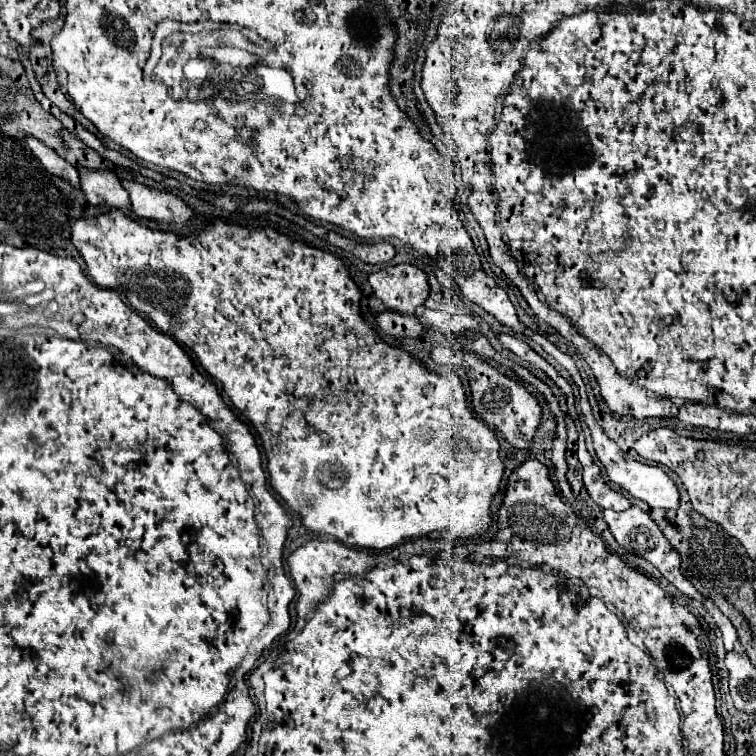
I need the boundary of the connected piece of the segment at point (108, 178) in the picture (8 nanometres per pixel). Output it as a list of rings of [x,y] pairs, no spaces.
[[[81,168],[79,178],[81,178],[81,190],[91,206],[105,206],[131,214],[129,192],[121,186],[121,180],[111,170],[91,172]]]

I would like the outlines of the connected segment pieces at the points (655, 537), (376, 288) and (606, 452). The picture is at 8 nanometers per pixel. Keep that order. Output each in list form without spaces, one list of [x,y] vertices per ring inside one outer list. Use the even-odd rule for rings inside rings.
[[[631,506],[631,508],[623,510],[623,512],[603,510],[603,518],[605,518],[605,522],[609,524],[609,530],[611,530],[611,534],[615,536],[615,540],[617,540],[617,544],[619,544],[621,548],[625,548],[625,550],[631,552],[631,554],[637,554],[637,556],[649,560],[679,592],[683,592],[685,596],[691,596],[691,598],[699,600],[704,604],[707,612],[712,616],[715,622],[717,622],[721,634],[723,634],[723,642],[725,642],[727,652],[731,652],[731,650],[733,650],[733,644],[737,642],[737,632],[733,632],[733,630],[735,630],[733,624],[729,622],[729,618],[725,618],[725,616],[721,614],[721,611],[713,601],[699,594],[699,592],[693,588],[693,584],[681,574],[681,570],[679,570],[679,554],[667,544],[663,532],[657,528],[657,524],[651,520],[651,516],[649,516],[647,512],[643,512],[641,508],[637,508],[637,506]]]
[[[411,264],[387,266],[371,274],[369,284],[385,308],[401,314],[415,314],[429,296],[427,276]]]
[[[595,422],[589,424],[589,430],[591,430],[591,436],[593,436],[593,446],[595,446],[597,458],[605,466],[607,476],[609,476],[609,480],[613,484],[617,484],[629,496],[647,502],[651,508],[677,508],[679,506],[679,490],[677,490],[677,486],[671,482],[671,478],[661,468],[651,466],[651,464],[643,464],[643,462],[637,462],[637,460],[629,458],[625,452],[621,452],[617,448],[617,444],[613,440],[609,440],[605,436],[605,432]]]

